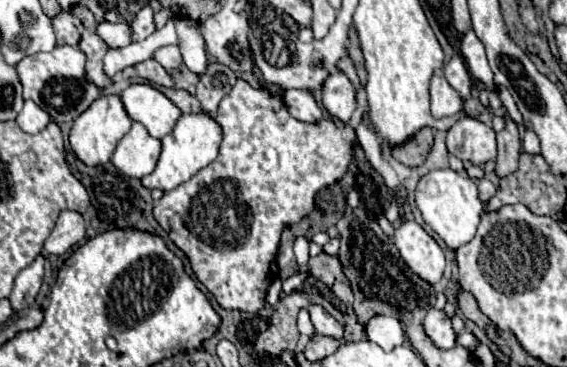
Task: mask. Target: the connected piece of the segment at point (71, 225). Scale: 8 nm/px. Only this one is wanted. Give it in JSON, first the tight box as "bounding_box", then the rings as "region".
{"bounding_box":[44,211,84,255],"region":[[[64,211],[58,217],[58,225],[44,241],[44,251],[52,255],[62,255],[70,251],[76,243],[84,239],[84,219],[76,211]]]}

